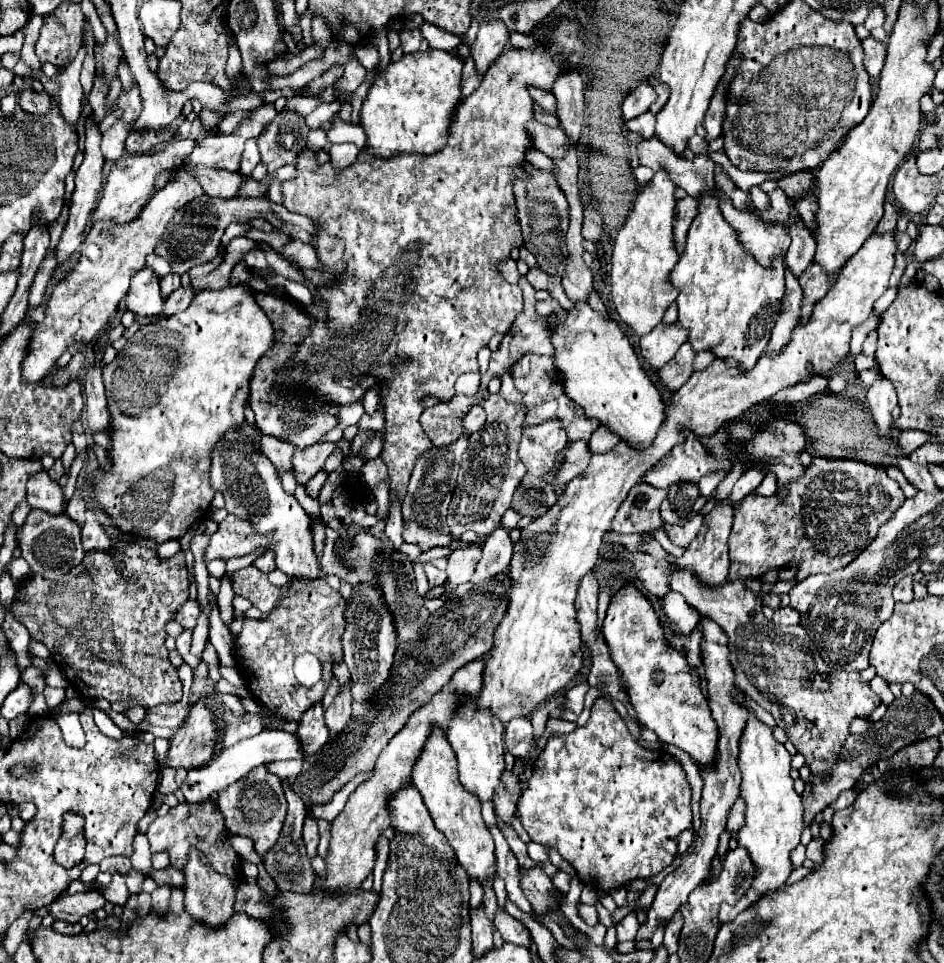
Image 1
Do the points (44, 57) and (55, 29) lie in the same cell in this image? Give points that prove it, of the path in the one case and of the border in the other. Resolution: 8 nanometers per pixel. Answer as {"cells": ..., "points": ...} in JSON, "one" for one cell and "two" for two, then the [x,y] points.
{"cells":"one","points":[[40,53]]}

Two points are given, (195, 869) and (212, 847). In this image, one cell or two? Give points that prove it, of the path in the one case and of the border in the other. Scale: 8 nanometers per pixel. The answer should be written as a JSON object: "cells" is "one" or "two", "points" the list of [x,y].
{"cells":"two","points":[[202,858],[204,862],[212,865],[212,868],[215,868],[223,875],[232,877],[232,880],[236,880],[238,884]]}

